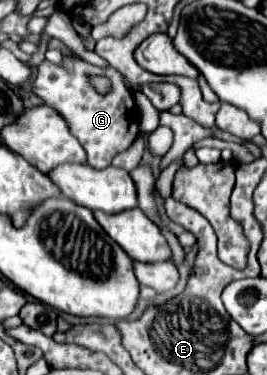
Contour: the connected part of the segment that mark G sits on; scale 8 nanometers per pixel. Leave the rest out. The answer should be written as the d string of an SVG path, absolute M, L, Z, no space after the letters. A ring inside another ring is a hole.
M64 58L64 66L54 66L52 62L42 62L38 66L38 76L32 82L32 90L48 106L58 110L70 126L70 132L80 140L88 154L88 164L92 168L110 166L112 158L124 152L140 132L140 120L136 112L134 94L124 86L122 74L114 68L98 68L78 58ZM104 76L110 80L112 88L106 94L94 90L90 78Z

